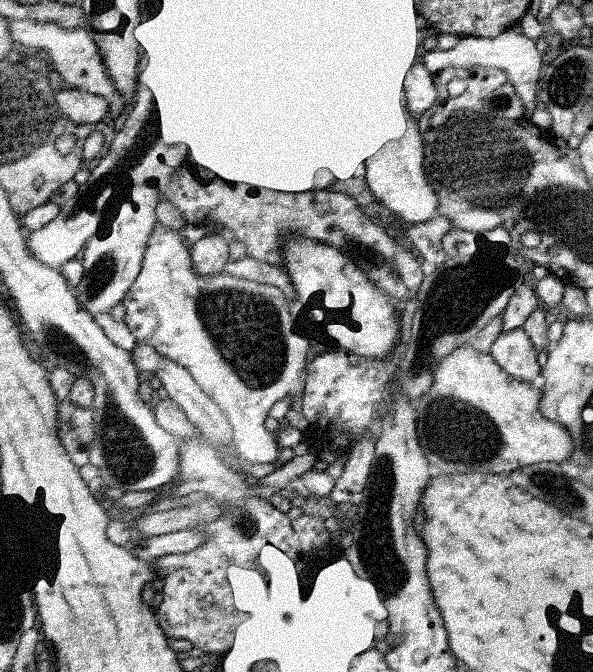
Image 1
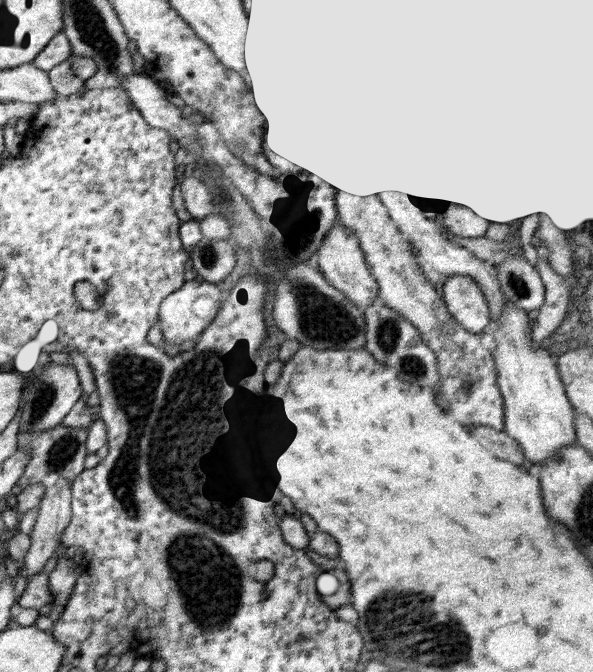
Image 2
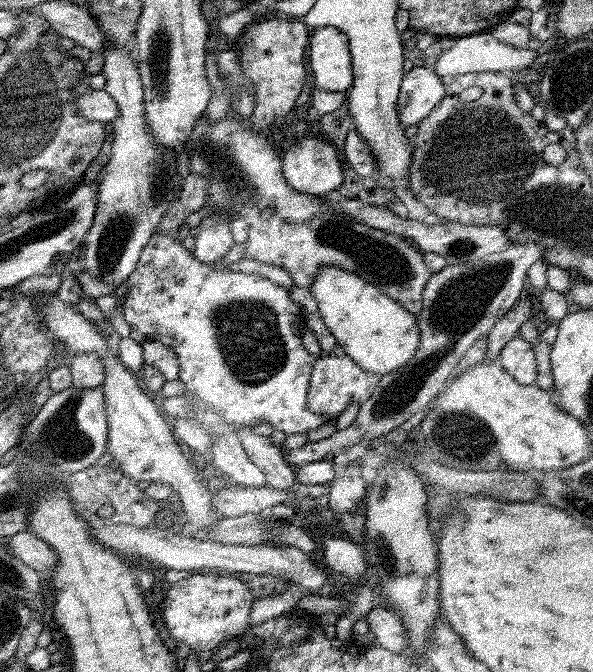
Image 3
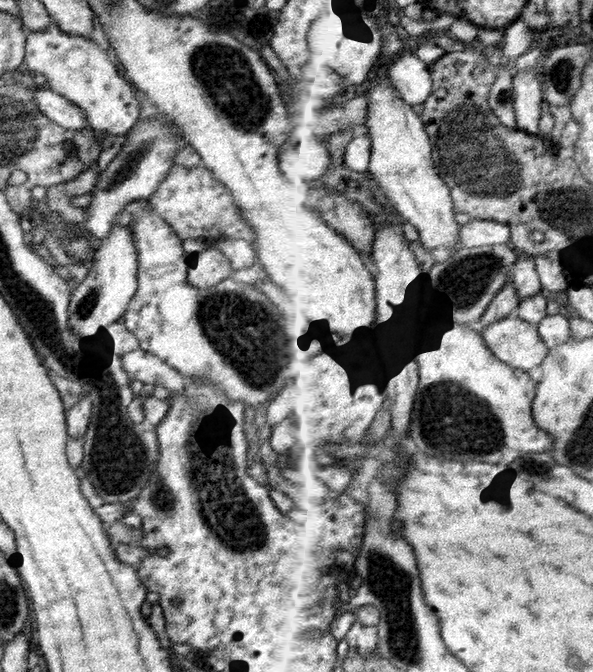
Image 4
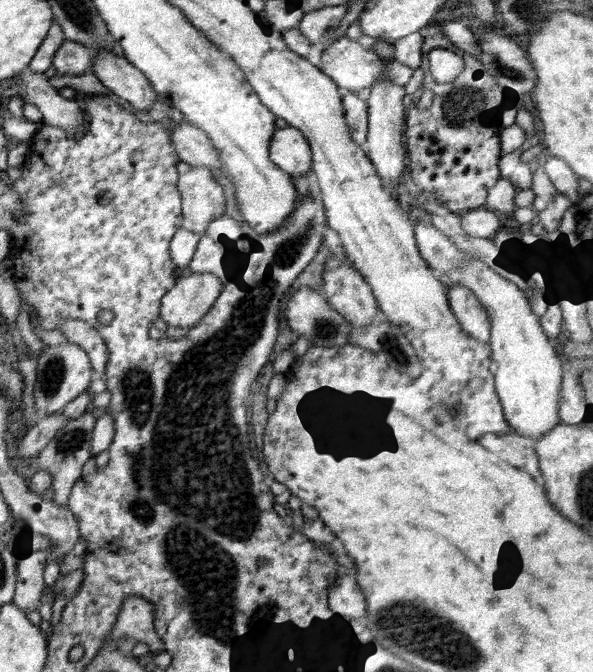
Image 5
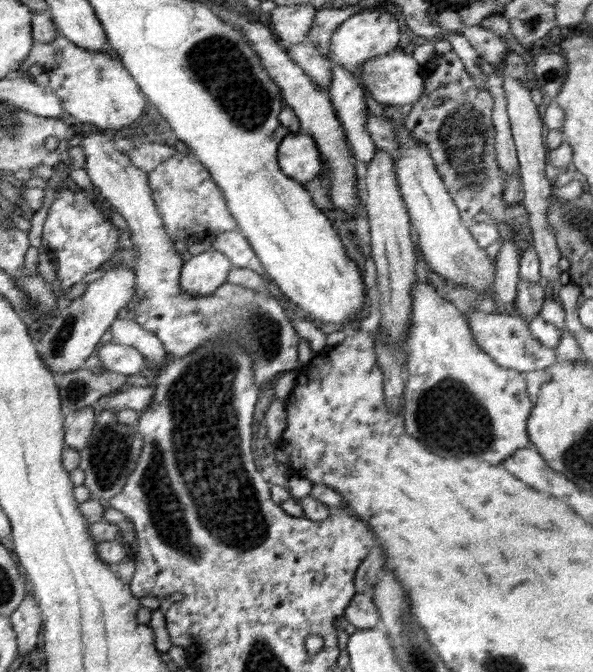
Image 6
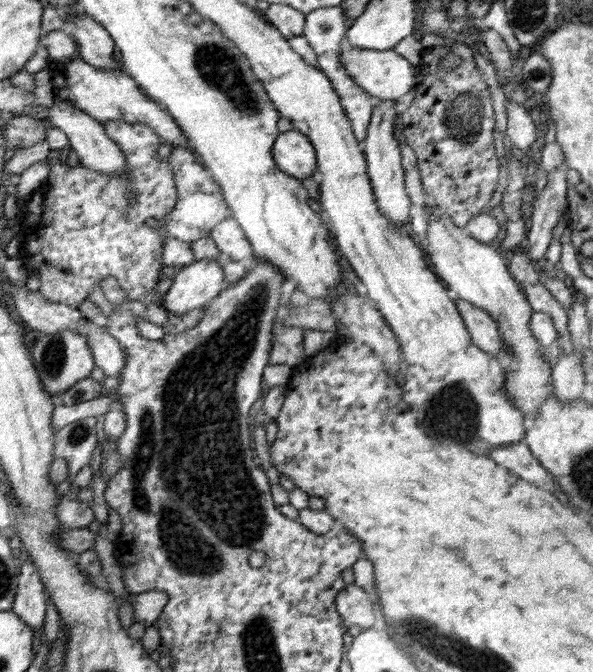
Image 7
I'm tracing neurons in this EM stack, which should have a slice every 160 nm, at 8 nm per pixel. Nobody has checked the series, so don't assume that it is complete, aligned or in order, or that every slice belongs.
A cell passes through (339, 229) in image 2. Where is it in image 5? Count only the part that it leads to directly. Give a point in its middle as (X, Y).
(344, 287)

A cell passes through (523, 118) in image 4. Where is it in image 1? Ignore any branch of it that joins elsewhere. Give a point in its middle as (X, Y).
(512, 52)

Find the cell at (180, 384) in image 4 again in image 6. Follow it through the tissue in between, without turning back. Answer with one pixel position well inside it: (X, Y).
(126, 360)

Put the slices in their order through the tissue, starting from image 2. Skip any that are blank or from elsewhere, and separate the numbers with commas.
2, 5, 7, 6, 4, 1, 3

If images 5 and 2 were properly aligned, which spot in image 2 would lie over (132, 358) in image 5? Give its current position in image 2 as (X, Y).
(132, 358)

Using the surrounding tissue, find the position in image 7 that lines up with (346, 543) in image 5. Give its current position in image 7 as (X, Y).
(346, 543)

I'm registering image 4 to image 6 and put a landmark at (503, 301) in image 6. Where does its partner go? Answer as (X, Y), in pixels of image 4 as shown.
(503, 296)

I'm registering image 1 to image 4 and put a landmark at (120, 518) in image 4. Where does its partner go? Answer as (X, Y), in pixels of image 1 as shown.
(120, 513)

